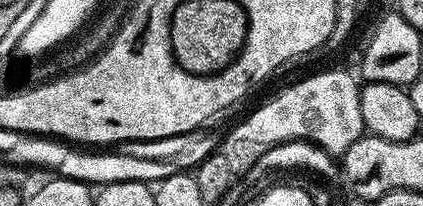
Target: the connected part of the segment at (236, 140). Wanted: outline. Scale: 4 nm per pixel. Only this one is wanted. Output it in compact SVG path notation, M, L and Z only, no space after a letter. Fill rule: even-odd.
M326 69L280 90L271 101L252 110L220 145L220 152L228 159L234 174L246 175L270 148L290 141L313 142L331 155L346 153L352 143L364 136L366 127L361 114L360 81L355 77L346 69Z

